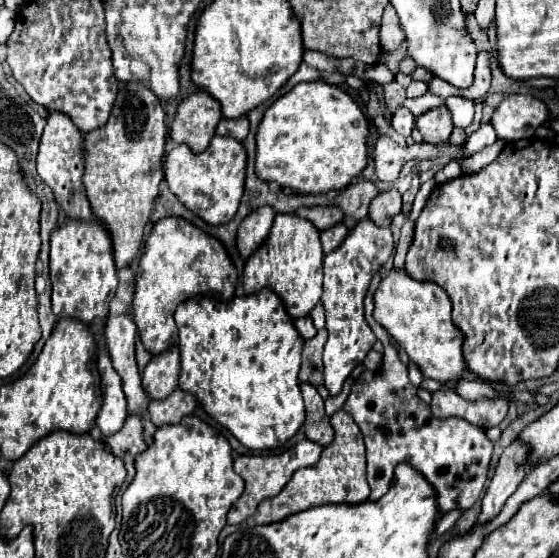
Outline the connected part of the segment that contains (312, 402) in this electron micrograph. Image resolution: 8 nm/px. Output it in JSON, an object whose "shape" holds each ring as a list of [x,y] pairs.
{"shape":[[[300,383],[300,389],[306,403],[306,421],[304,421],[306,439],[326,447],[332,443],[334,433],[330,427],[330,417],[324,411],[324,401],[318,395],[318,389],[314,389],[310,383]]]}

